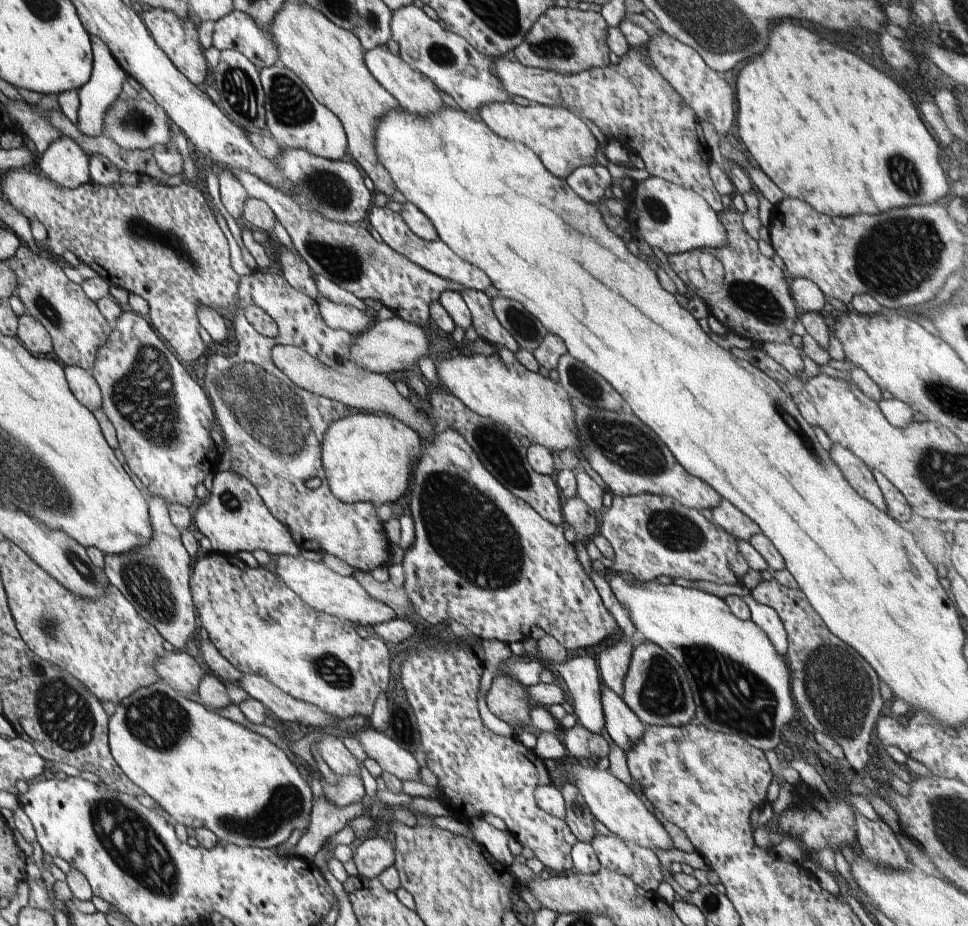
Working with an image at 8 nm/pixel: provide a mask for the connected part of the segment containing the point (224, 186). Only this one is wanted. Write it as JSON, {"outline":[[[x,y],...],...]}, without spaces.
{"outline":[[[221,167],[217,169],[217,177],[220,182],[220,199],[227,212],[237,221],[242,221],[245,215],[244,207],[249,195],[236,180],[236,176],[232,176],[229,167]]]}

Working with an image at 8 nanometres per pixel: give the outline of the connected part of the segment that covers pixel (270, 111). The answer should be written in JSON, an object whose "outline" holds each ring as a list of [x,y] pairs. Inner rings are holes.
{"outline":[[[280,62],[260,69],[259,76],[264,90],[266,127],[273,136],[272,140],[282,147],[303,149],[315,156],[332,161],[342,160],[342,157],[348,152],[347,137],[342,122],[336,117],[336,114],[320,104],[306,87],[306,84]]]}

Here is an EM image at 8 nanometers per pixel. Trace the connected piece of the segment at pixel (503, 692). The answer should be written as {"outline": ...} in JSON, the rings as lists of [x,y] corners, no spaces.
{"outline":[[[496,676],[486,694],[486,705],[490,712],[510,727],[518,726],[521,732],[531,732],[540,736],[540,730],[530,722],[532,701],[526,688],[512,680],[510,676]]]}

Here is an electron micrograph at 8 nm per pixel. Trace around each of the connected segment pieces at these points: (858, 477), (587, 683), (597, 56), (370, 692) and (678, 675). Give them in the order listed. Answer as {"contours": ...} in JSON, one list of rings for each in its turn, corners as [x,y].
{"contours":[[[[840,444],[832,445],[830,456],[838,464],[844,478],[857,494],[874,504],[878,510],[888,513],[882,492],[874,479],[874,472],[858,456],[854,456],[848,448],[844,448]]],[[[576,656],[564,662],[549,662],[549,668],[560,673],[574,704],[577,723],[592,734],[602,734],[605,728],[600,698],[602,686],[598,664],[592,656]]],[[[551,7],[543,13],[526,34],[516,49],[517,62],[528,67],[574,75],[592,68],[603,68],[611,64],[610,48],[607,44],[609,26],[598,12],[572,8]]],[[[210,552],[206,556],[202,556],[196,560],[194,564],[193,577],[190,578],[190,586],[193,587],[194,606],[198,608],[198,618],[202,620],[202,626],[208,632],[209,640],[218,648],[218,652],[234,666],[238,671],[245,674],[256,674],[268,680],[273,686],[279,690],[286,692],[288,696],[292,696],[295,700],[312,704],[316,708],[320,708],[322,712],[334,716],[337,720],[344,720],[354,716],[364,716],[366,718],[372,715],[374,702],[378,698],[380,692],[385,692],[391,685],[391,660],[394,658],[395,650],[389,644],[386,644],[382,639],[374,634],[367,638],[362,638],[358,635],[353,624],[348,621],[341,620],[336,616],[318,612],[314,608],[310,608],[305,604],[290,587],[282,582],[281,578],[271,569],[271,567],[258,566],[258,568],[249,568],[237,556],[226,556],[220,553]]],[[[638,639],[624,678],[622,700],[648,726],[686,726],[694,720],[695,704],[682,668],[676,660],[652,642]]]]}

